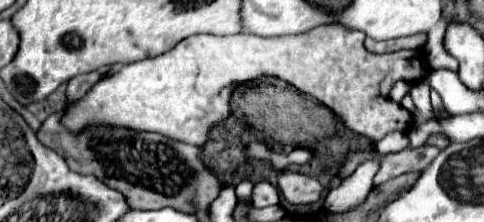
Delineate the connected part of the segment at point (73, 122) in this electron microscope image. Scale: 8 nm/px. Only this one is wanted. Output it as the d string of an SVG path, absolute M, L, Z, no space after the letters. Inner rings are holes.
M338 23L320 25L314 31L286 37L240 33L228 37L194 35L182 39L168 53L124 65L118 73L102 77L86 97L64 109L60 121L74 135L100 123L162 133L172 141L202 145L208 139L210 127L218 125L230 113L228 87L262 75L288 81L332 109L350 131L378 141L394 129L410 131L412 115L390 99L390 87L398 79L420 81L424 77L424 51L370 53L364 47L364 33L346 29Z

